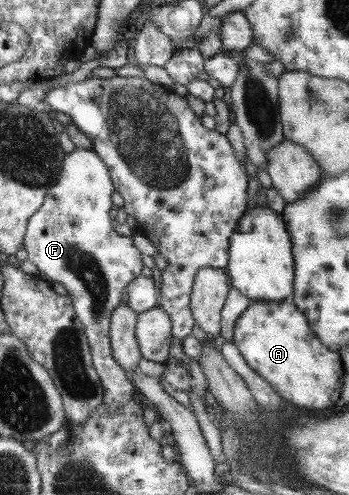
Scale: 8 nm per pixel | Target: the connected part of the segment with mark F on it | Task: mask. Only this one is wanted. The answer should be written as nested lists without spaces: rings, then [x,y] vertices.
[[[78,148],[68,155],[60,183],[52,188],[44,207],[32,218],[24,244],[29,254],[28,260],[35,263],[41,274],[45,275],[49,281],[63,284],[73,299],[76,311],[87,328],[95,366],[106,389],[104,403],[109,405],[111,415],[133,400],[136,391],[135,386],[127,379],[126,373],[121,365],[117,364],[112,353],[112,342],[109,336],[112,314],[119,307],[125,286],[141,275],[143,268],[142,254],[133,245],[133,240],[123,238],[123,236],[119,238],[117,234],[113,234],[115,230],[113,230],[109,210],[113,208],[111,195],[114,191],[115,185],[112,183],[109,165],[105,164],[94,149]]]

